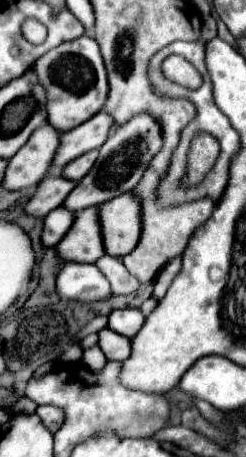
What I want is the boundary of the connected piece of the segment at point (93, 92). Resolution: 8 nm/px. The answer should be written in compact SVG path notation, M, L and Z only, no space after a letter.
M80 36L70 42L62 42L54 50L40 56L32 70L38 76L38 82L46 90L46 122L58 130L68 132L88 118L92 118L106 102L108 80L106 68L98 50L98 44L90 36Z

